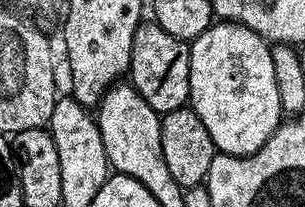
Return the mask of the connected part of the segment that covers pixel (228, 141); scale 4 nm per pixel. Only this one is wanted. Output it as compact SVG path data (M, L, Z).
M214 22L189 44L189 65L189 104L207 126L214 149L232 156L255 154L283 123L270 41L242 24Z

